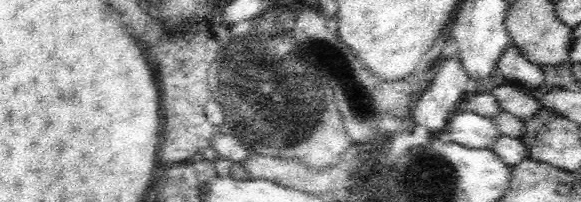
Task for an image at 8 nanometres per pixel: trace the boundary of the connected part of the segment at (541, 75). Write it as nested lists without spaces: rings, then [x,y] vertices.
[[[513,44],[507,46],[503,56],[499,58],[497,74],[517,88],[545,88],[545,72],[539,66],[527,62],[519,46]]]

